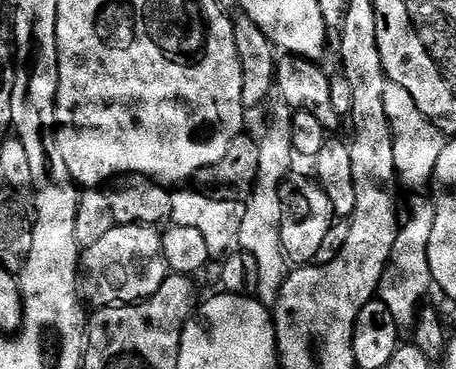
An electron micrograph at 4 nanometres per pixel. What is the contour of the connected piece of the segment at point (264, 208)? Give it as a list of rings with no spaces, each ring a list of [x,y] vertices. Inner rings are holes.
[[[278,104],[274,115],[270,118],[270,127],[266,135],[261,135],[260,168],[253,187],[245,199],[244,221],[240,223],[237,245],[248,252],[256,260],[256,268],[260,272],[260,288],[257,297],[263,303],[272,304],[278,299],[280,288],[288,273],[288,259],[282,247],[280,228],[282,227],[282,209],[280,208],[280,188],[287,178],[291,177],[290,165],[296,161],[292,144],[292,111],[285,104]]]

